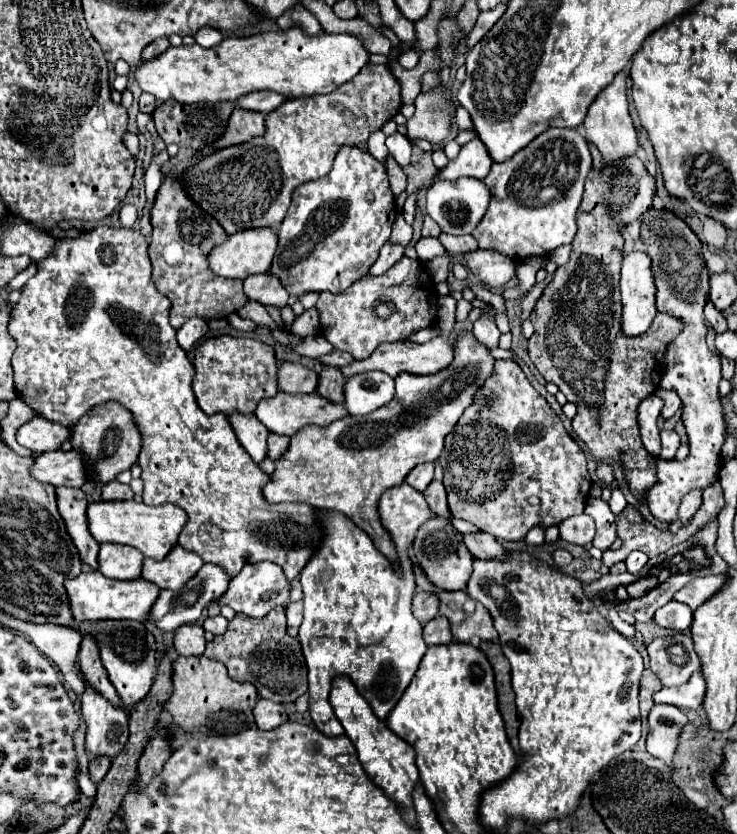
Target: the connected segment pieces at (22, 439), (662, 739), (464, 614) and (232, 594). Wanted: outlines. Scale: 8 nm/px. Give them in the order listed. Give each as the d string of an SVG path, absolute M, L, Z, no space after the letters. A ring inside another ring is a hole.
M34 416L30 422L22 424L16 432L16 440L20 446L30 448L34 454L42 454L48 450L58 450L60 444L68 438L68 428L50 422L42 416Z
M654 704L648 714L648 752L666 764L672 764L672 756L678 746L678 734L688 722L686 714L670 704Z
M410 554L410 560L414 562L416 586L426 592L434 592L438 596L438 600L440 600L438 616L444 616L450 620L450 630L452 630L454 642L468 642L472 636L478 636L480 640L488 640L488 642L498 640L490 612L480 602L466 598L466 592L438 590L436 586L432 586L426 580L422 568L418 566L418 562L414 560L412 554Z
M258 562L258 564L246 564L242 572L230 580L230 586L226 594L218 600L220 606L230 606L236 612L248 614L252 618L262 618L266 616L274 606L282 606L288 602L288 592L294 586L294 582L286 582L286 576L278 566L270 562Z

